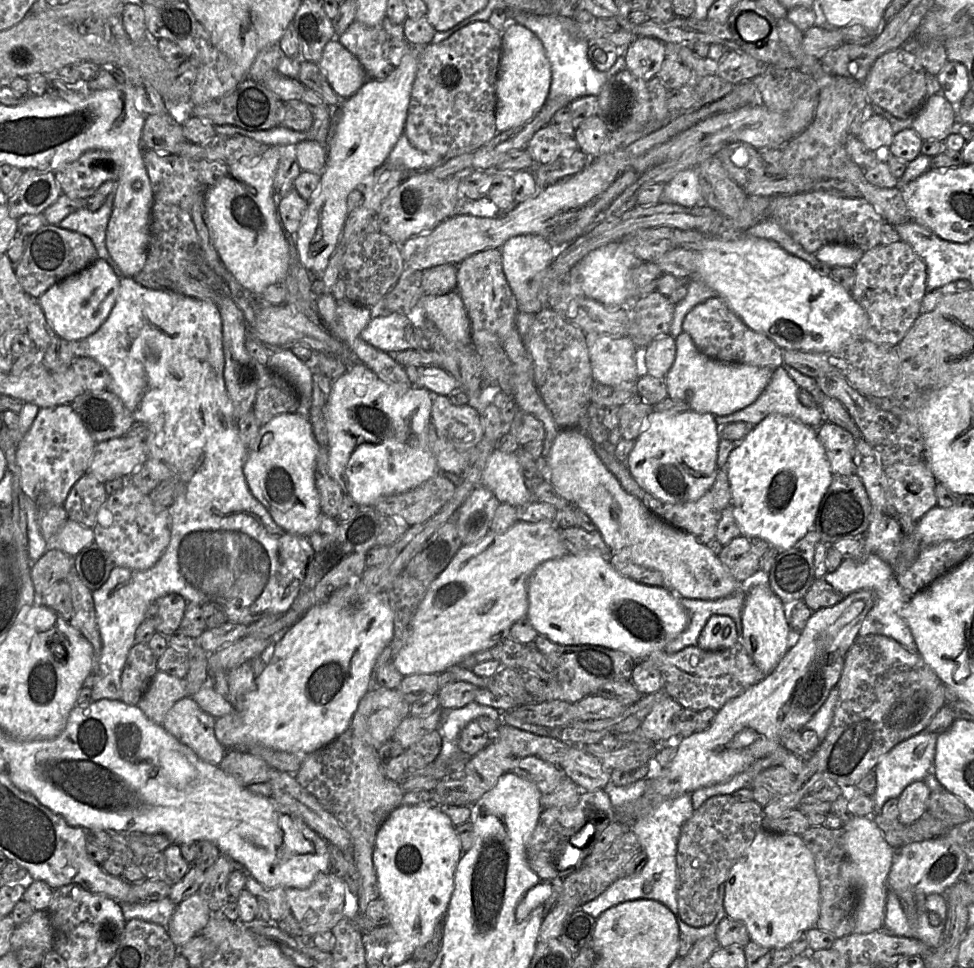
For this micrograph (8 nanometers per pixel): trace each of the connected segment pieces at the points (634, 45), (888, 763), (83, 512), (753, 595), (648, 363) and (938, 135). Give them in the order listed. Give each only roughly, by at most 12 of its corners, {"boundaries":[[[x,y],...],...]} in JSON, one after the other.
{"boundaries":[[[639,37],[623,49],[638,78],[657,76],[667,56],[665,43]],[[923,730],[899,742],[874,768],[875,812],[923,780],[938,734]],[[86,472],[63,504],[68,519],[93,528],[107,496]],[[768,583],[746,590],[742,643],[766,676],[789,650],[786,609]],[[670,333],[644,349],[643,369],[664,377],[676,354]],[[928,96],[912,127],[923,141],[957,131],[955,107]]]}

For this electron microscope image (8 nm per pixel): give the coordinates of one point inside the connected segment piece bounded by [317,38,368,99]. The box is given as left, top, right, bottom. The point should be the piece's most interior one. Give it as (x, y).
(342, 69)

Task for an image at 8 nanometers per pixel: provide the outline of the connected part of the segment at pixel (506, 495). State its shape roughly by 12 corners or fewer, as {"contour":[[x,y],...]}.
{"contour":[[498,448],[479,485],[515,507],[537,499],[516,454]]}

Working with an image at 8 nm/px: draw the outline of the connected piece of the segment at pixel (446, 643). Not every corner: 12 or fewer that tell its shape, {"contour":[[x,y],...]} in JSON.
{"contour":[[549,521],[462,545],[402,648],[439,674],[508,637],[528,580],[568,553]]}

